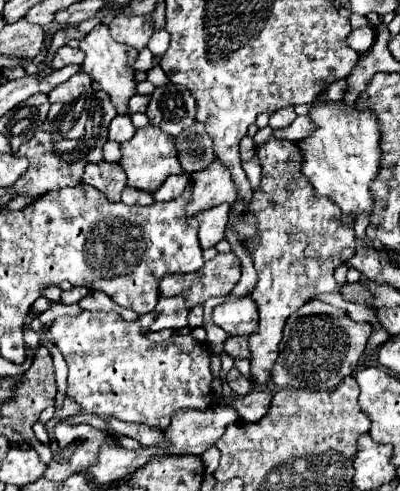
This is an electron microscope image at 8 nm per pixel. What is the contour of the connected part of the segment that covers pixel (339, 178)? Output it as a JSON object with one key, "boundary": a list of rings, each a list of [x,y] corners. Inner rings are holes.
{"boundary":[[[327,88],[319,92],[317,100],[313,102],[315,108],[309,110],[309,118],[315,124],[315,130],[297,142],[303,156],[301,172],[309,178],[317,196],[333,200],[341,210],[351,210],[351,214],[343,216],[343,222],[347,222],[347,216],[357,218],[357,214],[373,210],[373,196],[369,194],[369,186],[377,176],[381,156],[377,120],[371,108],[359,110],[355,106],[347,106],[343,100],[325,100],[325,90]]]}

